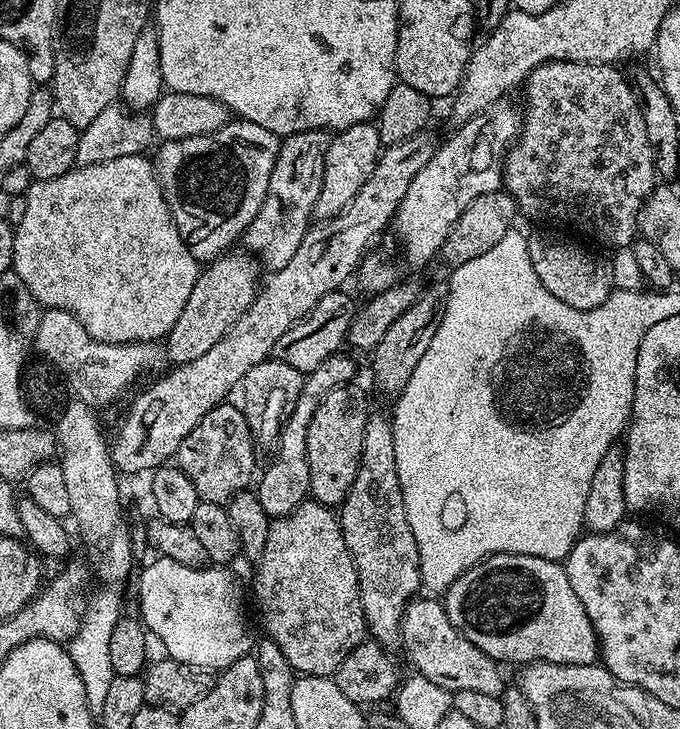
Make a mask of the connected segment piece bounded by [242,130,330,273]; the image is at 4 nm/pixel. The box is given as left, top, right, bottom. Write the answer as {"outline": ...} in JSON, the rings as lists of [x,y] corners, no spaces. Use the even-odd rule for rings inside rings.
{"outline":[[[327,131],[296,132],[283,137],[280,153],[270,174],[266,198],[250,226],[245,230],[242,244],[269,273],[277,272],[294,258],[302,238],[314,220],[318,190],[322,190],[324,151],[330,139]],[[268,267],[268,268],[267,268]]]}

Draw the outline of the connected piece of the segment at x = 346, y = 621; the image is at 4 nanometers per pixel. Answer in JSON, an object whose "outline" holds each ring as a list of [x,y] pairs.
{"outline":[[[309,498],[304,503],[298,505],[289,516],[281,516],[273,519],[268,526],[266,534],[266,546],[262,550],[262,554],[255,561],[256,564],[256,581],[252,584],[252,592],[250,588],[250,596],[256,599],[256,604],[260,607],[260,620],[264,623],[266,631],[272,635],[271,643],[282,650],[282,654],[286,654],[288,665],[297,673],[306,676],[327,676],[331,677],[335,673],[336,667],[347,658],[350,650],[354,650],[359,644],[364,643],[366,639],[366,621],[364,619],[364,607],[360,601],[360,583],[358,582],[358,574],[356,567],[352,561],[350,550],[344,541],[344,535],[340,529],[340,521],[337,513],[333,511],[327,504],[318,504],[315,500]]]}

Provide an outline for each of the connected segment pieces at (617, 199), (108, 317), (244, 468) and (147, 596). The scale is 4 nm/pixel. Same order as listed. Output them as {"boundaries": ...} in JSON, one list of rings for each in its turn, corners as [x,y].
{"boundaries":[[[[547,60],[542,66],[538,66],[522,85],[524,92],[524,104],[522,103],[522,127],[515,144],[508,149],[504,157],[503,191],[509,192],[515,200],[521,217],[529,216],[532,220],[549,220],[552,224],[576,224],[576,228],[584,236],[589,236],[596,244],[604,248],[624,248],[637,239],[638,214],[651,194],[657,187],[658,173],[656,163],[650,150],[650,138],[646,138],[646,122],[642,122],[642,110],[640,101],[634,88],[623,84],[624,76],[621,69],[615,64],[587,64],[586,62],[570,62],[569,60]]],[[[147,155],[123,156],[114,158],[110,162],[101,164],[86,164],[77,166],[71,172],[62,174],[58,178],[49,180],[33,180],[28,191],[24,193],[27,203],[26,215],[20,225],[14,228],[14,258],[11,271],[22,278],[24,287],[28,289],[31,299],[44,304],[45,309],[61,308],[78,317],[86,330],[94,338],[111,344],[132,344],[135,340],[159,341],[167,337],[168,331],[178,322],[178,314],[182,314],[182,306],[186,306],[186,298],[190,298],[190,290],[194,290],[194,282],[200,277],[202,271],[201,261],[190,254],[188,243],[178,234],[178,226],[168,209],[160,179],[156,177],[156,170]]],[[[225,402],[214,406],[214,410],[210,410],[202,418],[202,422],[198,422],[198,426],[194,426],[190,434],[186,434],[174,460],[186,474],[186,478],[194,482],[194,490],[198,490],[203,503],[227,505],[232,497],[245,491],[253,483],[258,472],[256,451],[258,445],[252,438],[243,407],[236,405],[235,408],[232,402]]],[[[156,558],[141,570],[139,619],[164,643],[171,659],[197,670],[223,670],[249,655],[253,644],[244,617],[246,592],[228,571],[224,566],[191,568],[163,558]]]]}

